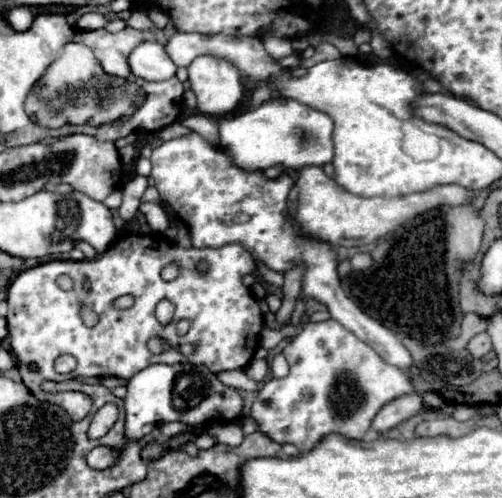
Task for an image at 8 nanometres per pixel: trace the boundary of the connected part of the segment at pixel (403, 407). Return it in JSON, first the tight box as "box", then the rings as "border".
{"box":[372,393,422,435],"border":[[[414,393],[412,397],[400,397],[400,401],[392,401],[392,405],[384,405],[380,413],[372,421],[372,429],[380,435],[386,435],[390,429],[398,427],[400,423],[416,417],[422,409],[422,397]]]}

